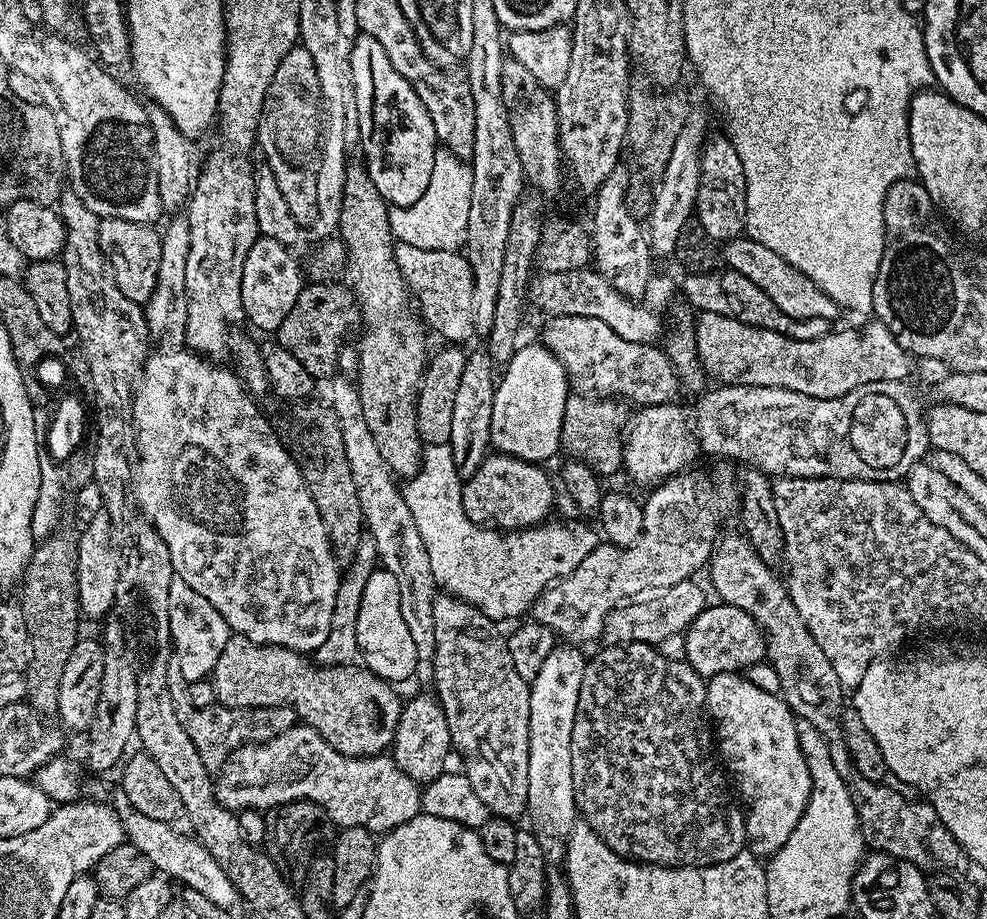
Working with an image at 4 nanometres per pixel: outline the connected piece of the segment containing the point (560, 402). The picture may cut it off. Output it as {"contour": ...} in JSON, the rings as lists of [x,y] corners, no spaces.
{"contour":[[[543,343],[517,347],[514,358],[499,377],[490,421],[491,447],[499,455],[545,462],[561,451],[562,414],[570,394],[568,375],[558,358]]]}

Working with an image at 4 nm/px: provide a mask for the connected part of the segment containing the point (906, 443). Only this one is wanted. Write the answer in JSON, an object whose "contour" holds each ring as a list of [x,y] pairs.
{"contour":[[[883,380],[882,382],[866,382],[866,386],[858,386],[838,398],[814,398],[806,394],[798,394],[794,390],[785,388],[763,388],[762,386],[748,387],[747,384],[726,384],[716,386],[716,389],[705,391],[699,397],[700,405],[693,412],[687,412],[678,402],[669,402],[666,404],[649,404],[641,407],[640,412],[635,413],[634,423],[627,429],[626,439],[624,440],[624,460],[623,467],[628,468],[628,472],[640,484],[655,485],[657,482],[675,476],[687,469],[696,455],[699,454],[700,448],[704,452],[713,452],[716,458],[728,458],[724,456],[733,456],[736,460],[745,460],[745,465],[756,468],[763,472],[769,478],[779,478],[781,476],[797,476],[807,480],[817,480],[818,478],[830,478],[831,480],[890,480],[899,481],[907,477],[908,472],[914,465],[921,463],[929,451],[928,443],[928,426],[926,423],[925,413],[920,412],[920,404],[912,397],[912,392],[908,389],[909,385],[902,380]]]}

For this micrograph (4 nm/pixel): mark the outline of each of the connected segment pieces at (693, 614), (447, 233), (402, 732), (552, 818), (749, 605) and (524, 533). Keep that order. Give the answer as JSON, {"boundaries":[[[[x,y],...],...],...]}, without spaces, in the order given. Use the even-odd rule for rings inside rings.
{"boundaries":[[[[695,579],[683,580],[674,586],[657,591],[647,598],[636,598],[631,602],[619,604],[606,618],[602,640],[605,645],[613,644],[651,644],[663,645],[663,640],[671,636],[679,637],[698,618],[706,606],[704,592],[696,585]]],[[[438,154],[434,158],[434,170],[430,174],[430,186],[426,186],[426,194],[422,194],[422,198],[418,198],[418,202],[414,202],[405,208],[389,207],[390,230],[397,241],[422,247],[423,250],[444,251],[457,251],[465,243],[469,221],[472,169],[464,162],[448,164],[447,159],[449,160],[449,157],[444,154]]],[[[435,695],[412,696],[403,701],[396,735],[392,741],[390,755],[396,763],[398,770],[406,774],[418,785],[434,782],[446,771],[444,764],[448,760],[448,752],[453,751],[452,739],[450,738],[450,726],[446,722],[444,707]]],[[[557,646],[542,662],[538,678],[530,681],[530,754],[528,755],[528,807],[526,820],[549,857],[563,853],[569,834],[576,829],[578,809],[572,777],[572,739],[578,694],[586,656],[576,646]]],[[[739,531],[736,532],[728,532],[725,536],[723,533],[712,549],[712,558],[706,565],[706,573],[708,572],[709,578],[712,579],[712,588],[720,595],[717,597],[723,603],[738,606],[738,610],[746,610],[746,614],[750,614],[750,618],[754,618],[754,622],[758,622],[758,626],[764,631],[766,660],[778,674],[781,683],[779,695],[799,719],[810,722],[810,726],[814,726],[818,730],[818,734],[824,736],[826,746],[830,750],[830,762],[834,762],[834,770],[838,770],[838,778],[842,778],[842,782],[846,782],[846,790],[854,802],[854,810],[858,814],[860,833],[864,836],[865,845],[869,849],[885,852],[894,858],[910,862],[914,866],[918,866],[925,874],[943,872],[956,874],[964,870],[964,867],[969,867],[970,861],[964,848],[956,841],[954,834],[950,834],[950,830],[946,830],[942,818],[938,818],[938,814],[933,810],[931,804],[927,802],[915,804],[914,801],[899,796],[894,789],[887,788],[887,783],[862,778],[862,774],[858,774],[858,768],[852,764],[850,752],[844,741],[844,725],[842,723],[846,707],[844,685],[838,682],[838,674],[834,674],[834,666],[830,666],[826,654],[822,654],[822,648],[818,646],[818,642],[814,642],[810,630],[806,630],[806,622],[802,622],[802,614],[798,614],[798,606],[794,606],[785,581],[781,577],[779,580],[772,573],[773,569],[769,564],[757,554],[754,546],[750,546],[747,536]]],[[[432,444],[421,451],[420,468],[412,476],[407,477],[405,484],[408,485],[404,484],[402,491],[406,505],[410,506],[410,511],[414,514],[415,525],[418,526],[418,531],[426,544],[437,585],[447,595],[457,596],[459,600],[465,600],[467,604],[474,606],[483,616],[503,622],[512,620],[523,612],[525,615],[535,600],[543,594],[544,589],[549,588],[563,576],[569,576],[578,566],[578,562],[582,562],[586,554],[595,550],[598,543],[597,529],[593,525],[592,529],[588,524],[579,524],[576,520],[549,518],[534,528],[505,532],[474,524],[470,518],[466,518],[462,506],[463,481],[457,472],[454,454],[449,444]]]]}

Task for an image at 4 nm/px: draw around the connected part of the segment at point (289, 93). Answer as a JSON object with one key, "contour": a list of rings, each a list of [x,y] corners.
{"contour":[[[297,46],[288,51],[282,62],[278,62],[278,70],[274,70],[274,78],[270,78],[254,140],[258,148],[264,151],[263,159],[270,170],[274,170],[274,178],[278,178],[278,190],[282,190],[282,198],[286,198],[290,214],[302,226],[313,224],[318,214],[321,129],[321,96],[314,61],[306,49]]]}

